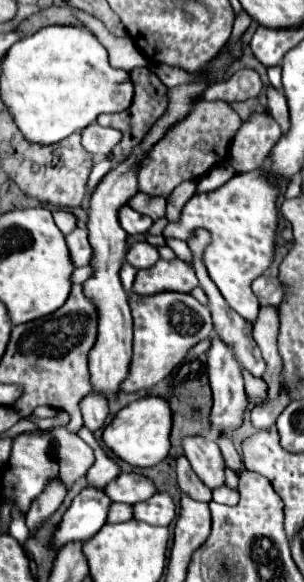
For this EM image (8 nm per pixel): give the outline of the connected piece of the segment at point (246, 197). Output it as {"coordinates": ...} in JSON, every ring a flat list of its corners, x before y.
{"coordinates":[[264,167,236,173,226,185,210,193,196,193,182,209,178,223,168,223,162,231,166,239,188,241,194,229,206,229,210,243,204,249,202,261,210,279,220,289,226,303,244,319,258,317,256,297,250,289,252,281,266,271,274,259,274,239,278,229,278,201,280,189,272,185]]}

